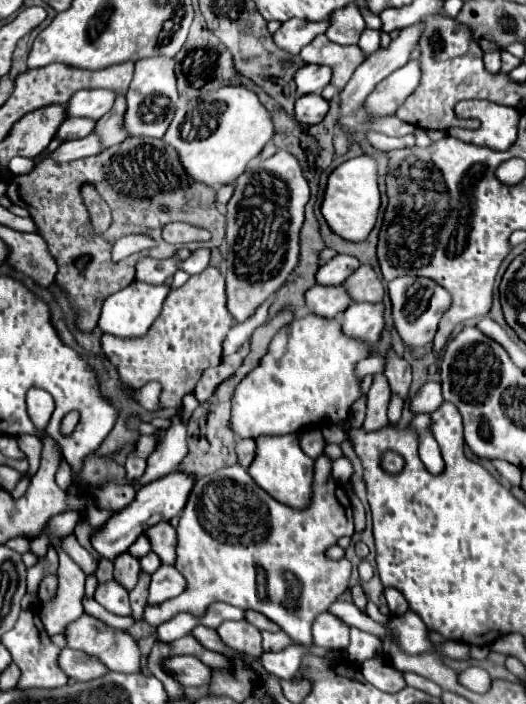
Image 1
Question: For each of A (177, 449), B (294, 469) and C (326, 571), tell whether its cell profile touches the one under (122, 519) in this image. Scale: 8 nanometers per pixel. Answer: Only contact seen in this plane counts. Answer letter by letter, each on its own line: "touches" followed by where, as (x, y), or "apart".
A: touches (157, 479)
B: apart
C: touches (188, 496)

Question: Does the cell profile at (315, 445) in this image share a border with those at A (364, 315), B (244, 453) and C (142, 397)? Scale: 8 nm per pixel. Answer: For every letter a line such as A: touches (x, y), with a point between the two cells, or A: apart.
A: apart
B: apart
C: apart

